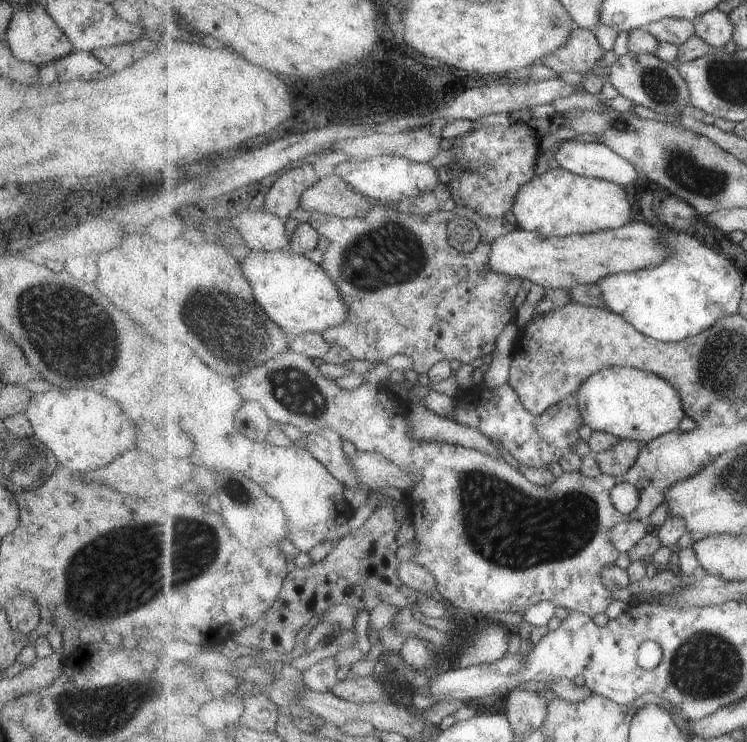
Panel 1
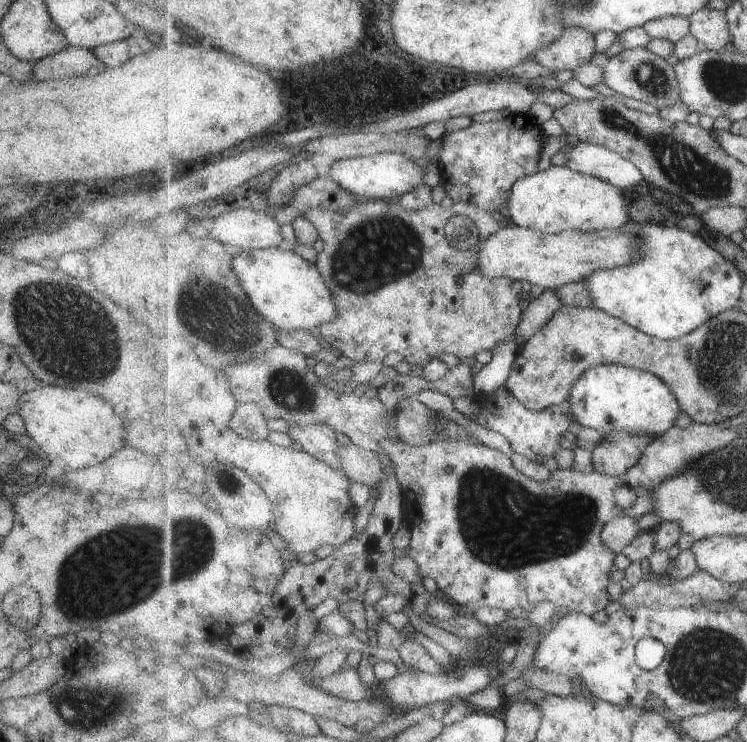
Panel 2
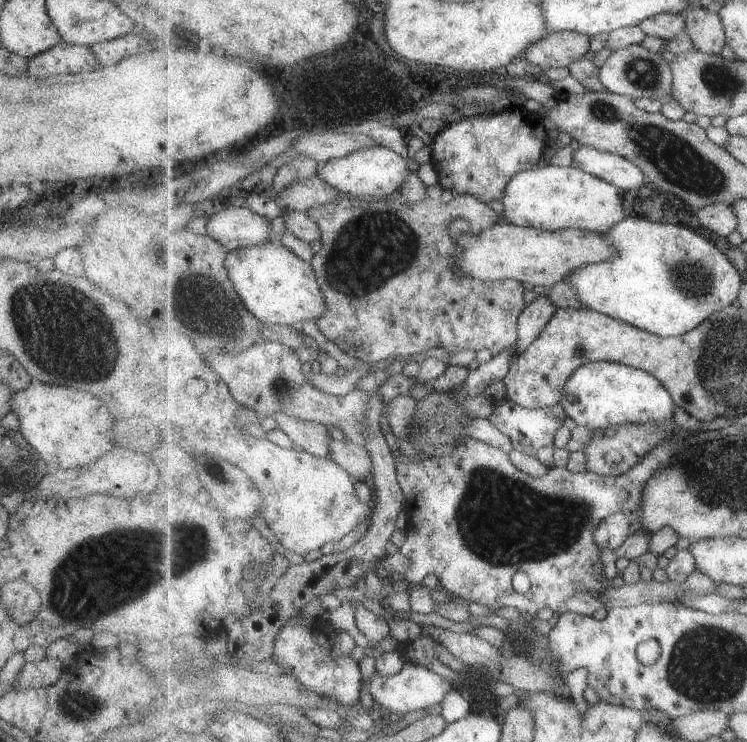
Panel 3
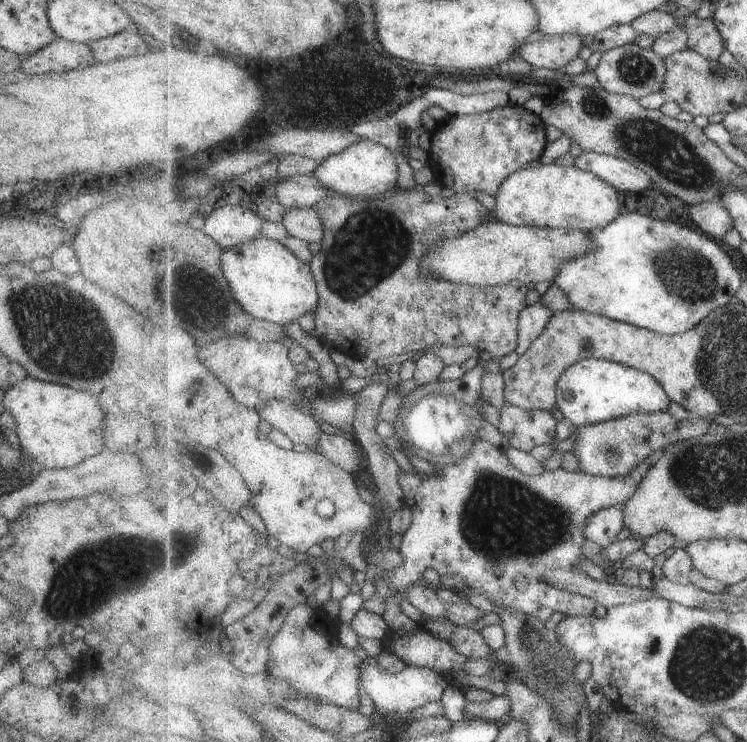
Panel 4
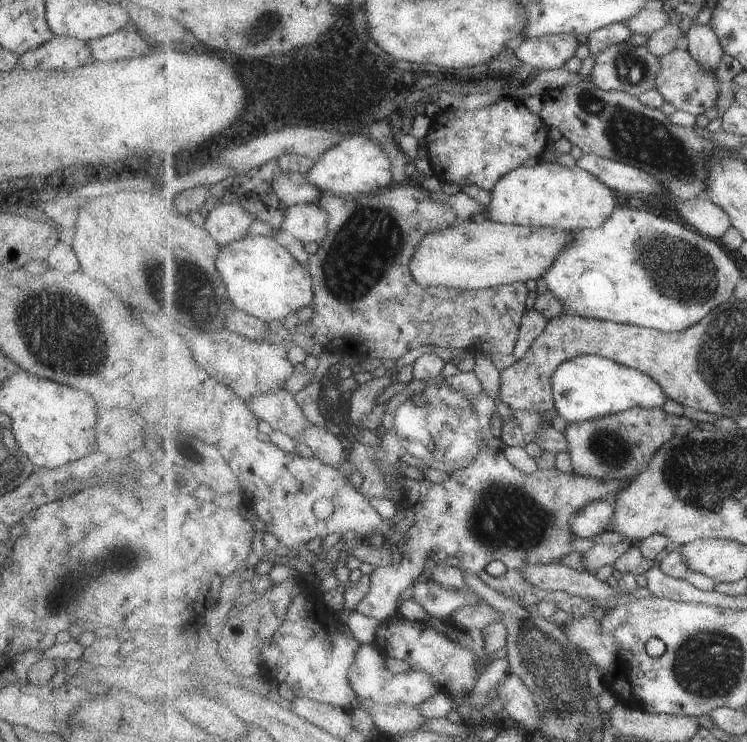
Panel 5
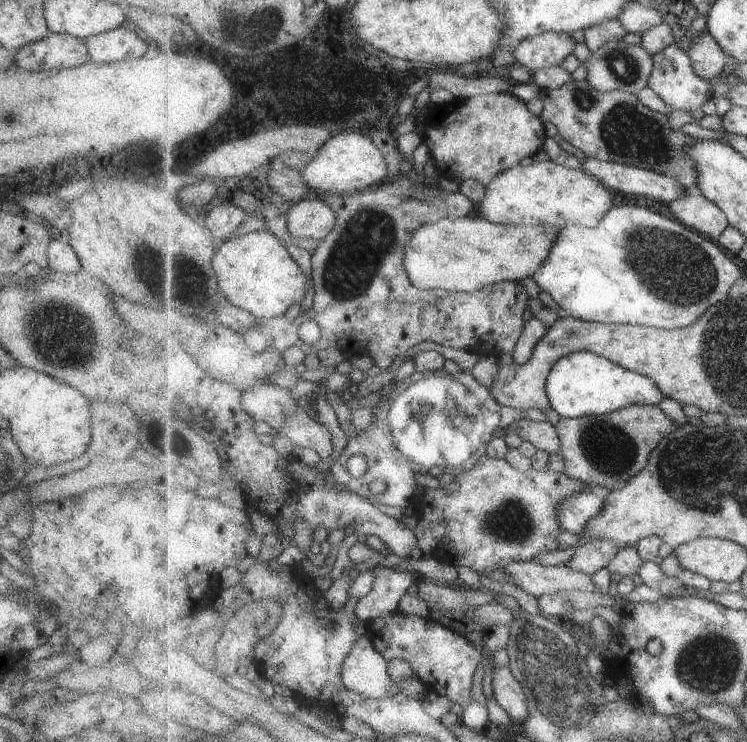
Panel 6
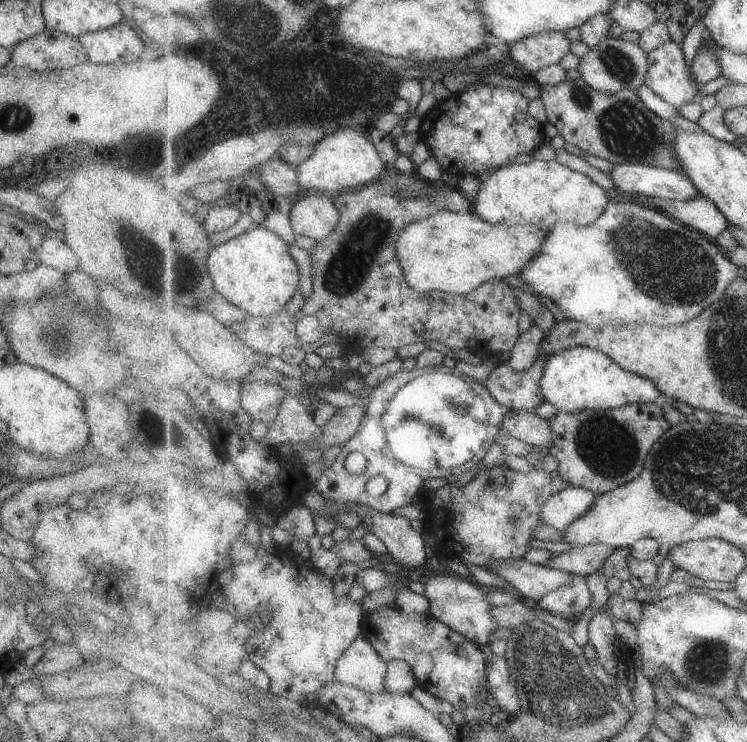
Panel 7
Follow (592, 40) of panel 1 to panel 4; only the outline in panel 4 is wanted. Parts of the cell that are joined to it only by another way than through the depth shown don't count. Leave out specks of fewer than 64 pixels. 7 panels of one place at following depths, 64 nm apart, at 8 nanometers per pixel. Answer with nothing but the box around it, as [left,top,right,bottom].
[519,35,583,70]

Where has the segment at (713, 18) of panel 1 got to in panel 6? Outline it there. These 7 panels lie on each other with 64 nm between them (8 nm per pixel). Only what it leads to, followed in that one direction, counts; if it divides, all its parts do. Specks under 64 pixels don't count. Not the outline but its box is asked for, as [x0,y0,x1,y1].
[689,29,729,82]

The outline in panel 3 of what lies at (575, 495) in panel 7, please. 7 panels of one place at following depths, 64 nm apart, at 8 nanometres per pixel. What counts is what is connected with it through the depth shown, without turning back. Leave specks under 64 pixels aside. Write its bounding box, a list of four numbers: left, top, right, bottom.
[595,512,632,549]

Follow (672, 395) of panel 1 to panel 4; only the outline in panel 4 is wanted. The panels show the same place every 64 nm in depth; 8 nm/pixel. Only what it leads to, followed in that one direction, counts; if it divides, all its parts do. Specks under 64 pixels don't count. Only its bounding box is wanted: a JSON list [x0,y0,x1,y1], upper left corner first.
[557,357,672,427]

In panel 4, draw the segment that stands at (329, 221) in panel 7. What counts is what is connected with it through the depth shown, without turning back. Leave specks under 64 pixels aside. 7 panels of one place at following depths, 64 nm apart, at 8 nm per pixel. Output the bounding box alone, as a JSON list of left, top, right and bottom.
[283,207,325,243]

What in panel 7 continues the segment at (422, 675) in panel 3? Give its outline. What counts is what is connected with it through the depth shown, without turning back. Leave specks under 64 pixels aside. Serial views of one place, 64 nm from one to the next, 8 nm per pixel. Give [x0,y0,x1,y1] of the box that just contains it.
[336,634,388,693]

